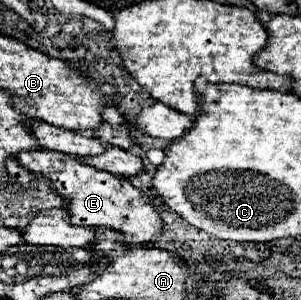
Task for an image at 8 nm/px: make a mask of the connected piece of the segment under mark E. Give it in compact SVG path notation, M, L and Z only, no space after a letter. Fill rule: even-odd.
M31 151L19 153L17 161L33 173L41 173L45 179L51 181L51 189L57 191L61 197L69 199L69 213L73 225L85 227L113 227L127 235L127 241L135 247L147 247L151 239L163 233L163 219L155 211L149 197L131 185L127 177L99 171L93 165L85 165L81 159L73 155L59 155L59 151Z

